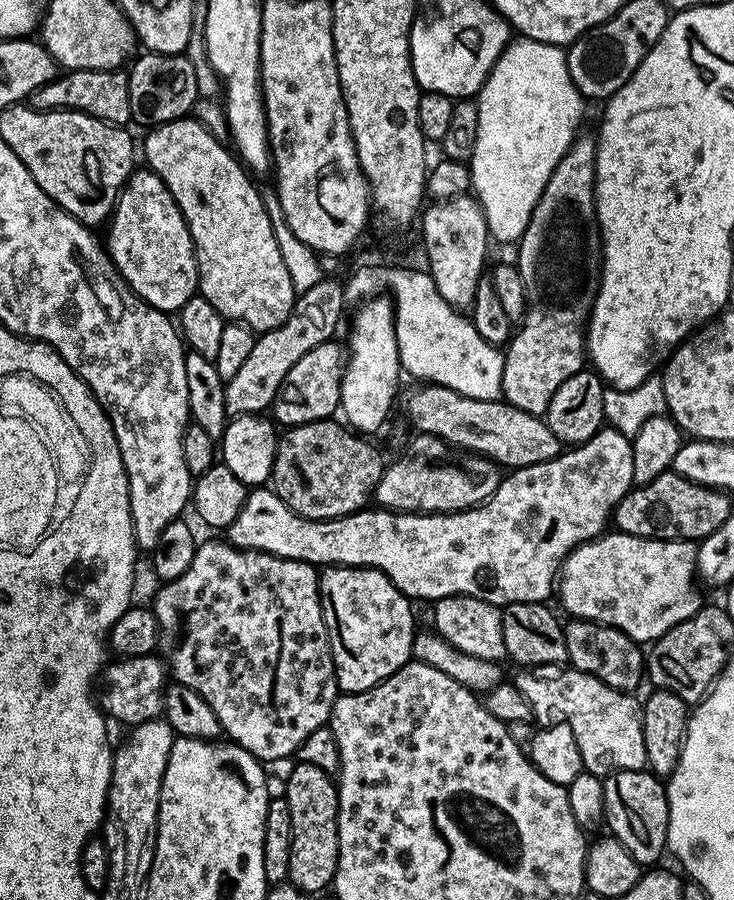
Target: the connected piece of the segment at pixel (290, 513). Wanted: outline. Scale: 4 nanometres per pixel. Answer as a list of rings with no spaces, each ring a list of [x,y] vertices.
[[[605,426],[599,432],[594,434],[594,438],[587,440],[585,444],[577,444],[569,447],[567,450],[561,451],[555,460],[550,462],[538,462],[534,466],[526,466],[525,468],[511,469],[501,479],[498,490],[494,490],[494,494],[489,500],[482,504],[476,505],[475,508],[467,508],[461,512],[451,512],[450,514],[425,514],[423,512],[390,512],[387,510],[361,510],[359,512],[351,512],[348,516],[340,516],[337,520],[307,520],[306,517],[300,516],[294,510],[290,510],[290,506],[286,506],[286,502],[282,502],[282,498],[278,498],[278,494],[273,492],[271,487],[256,486],[249,491],[246,502],[242,506],[242,510],[238,512],[238,518],[234,518],[234,522],[226,529],[227,543],[233,544],[236,548],[249,548],[255,552],[265,552],[266,554],[274,554],[282,558],[290,558],[291,560],[301,560],[307,564],[315,564],[317,566],[343,566],[345,568],[377,568],[384,576],[392,579],[392,585],[404,593],[405,596],[413,601],[429,600],[435,602],[447,596],[468,595],[474,598],[484,599],[488,603],[503,606],[506,604],[517,604],[518,602],[530,602],[538,604],[547,601],[548,595],[553,595],[554,589],[558,584],[560,569],[564,563],[564,559],[575,550],[579,544],[586,544],[590,540],[595,540],[598,536],[605,535],[606,529],[609,527],[610,521],[613,519],[618,502],[622,502],[622,498],[627,492],[631,492],[634,485],[634,454],[632,453],[632,441],[629,437],[622,435],[618,429],[611,426]]]

